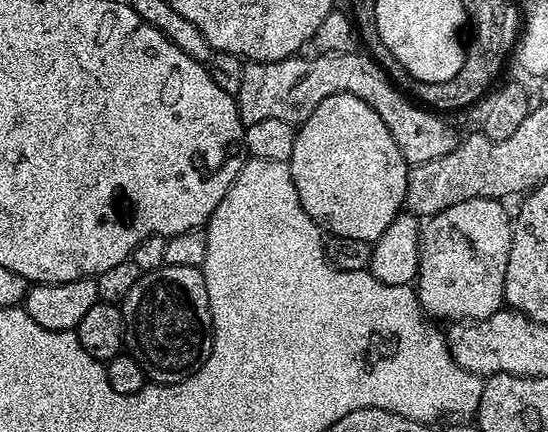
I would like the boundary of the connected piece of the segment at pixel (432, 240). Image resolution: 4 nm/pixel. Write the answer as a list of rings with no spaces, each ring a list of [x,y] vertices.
[[[496,199],[460,201],[460,205],[452,205],[451,208],[436,213],[421,224],[416,292],[418,306],[427,316],[435,320],[473,321],[503,310],[506,298],[504,277],[508,269],[512,230],[512,215],[511,212],[510,215],[506,212],[506,205],[505,202]]]

